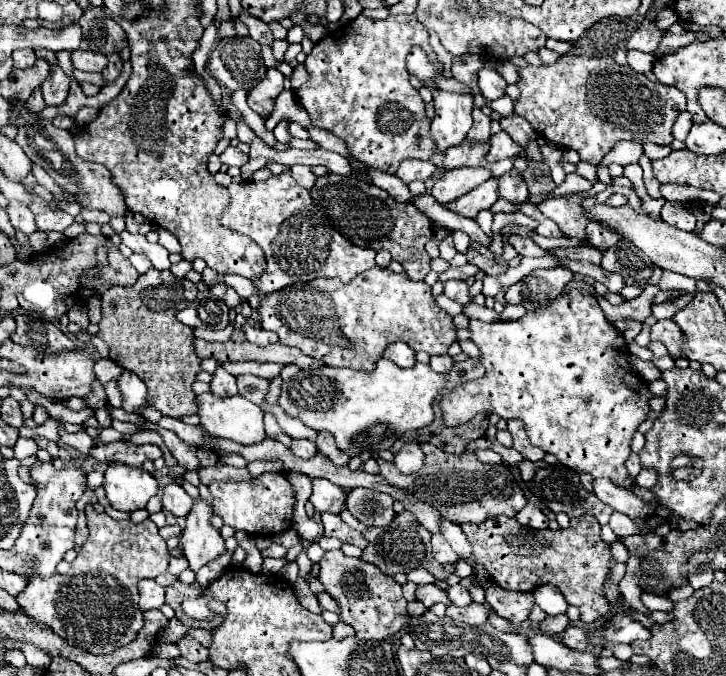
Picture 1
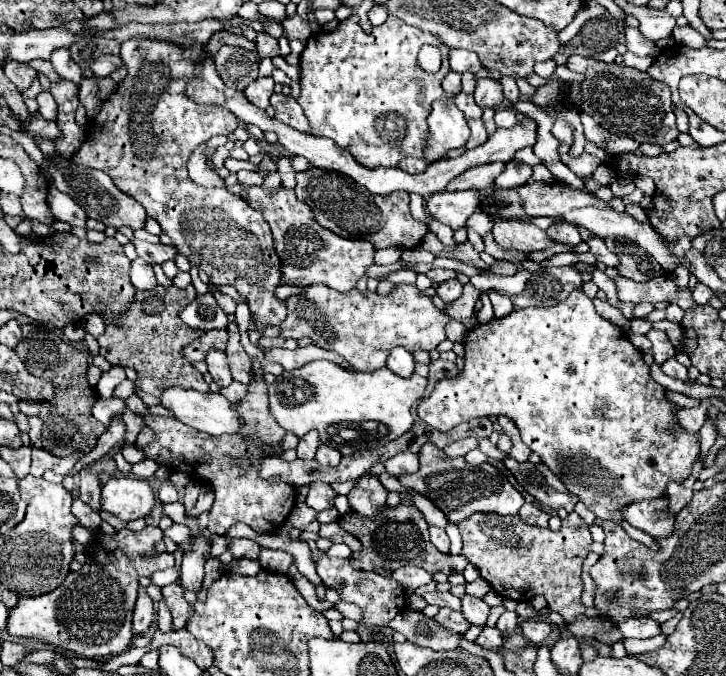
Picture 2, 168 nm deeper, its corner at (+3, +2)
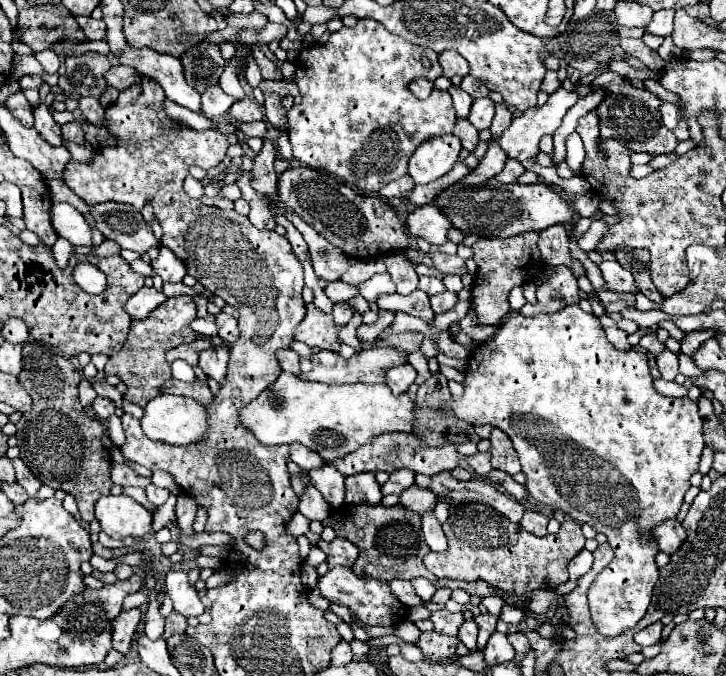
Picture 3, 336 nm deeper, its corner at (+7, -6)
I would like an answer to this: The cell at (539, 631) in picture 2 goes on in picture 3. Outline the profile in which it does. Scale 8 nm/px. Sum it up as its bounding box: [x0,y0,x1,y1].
[507,632,531,654]

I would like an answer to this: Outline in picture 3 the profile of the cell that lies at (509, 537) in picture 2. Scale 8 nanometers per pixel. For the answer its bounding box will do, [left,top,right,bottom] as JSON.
[423,502,585,596]

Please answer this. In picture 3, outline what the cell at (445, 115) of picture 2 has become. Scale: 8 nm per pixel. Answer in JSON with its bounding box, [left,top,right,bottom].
[409,134,461,184]

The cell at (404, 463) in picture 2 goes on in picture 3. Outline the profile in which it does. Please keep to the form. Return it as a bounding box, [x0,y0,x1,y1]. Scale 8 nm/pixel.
[381,470,415,494]

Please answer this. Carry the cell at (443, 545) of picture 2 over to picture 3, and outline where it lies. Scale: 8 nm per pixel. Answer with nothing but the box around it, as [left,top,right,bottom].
[421,510,447,552]

